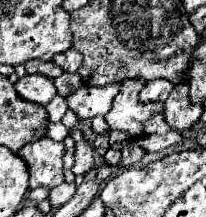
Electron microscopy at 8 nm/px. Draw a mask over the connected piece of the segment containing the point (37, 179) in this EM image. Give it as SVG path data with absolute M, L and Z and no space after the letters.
M51 138L31 142L17 152L29 168L29 188L37 186L55 188L65 182L63 152L65 152L63 142L55 142Z

